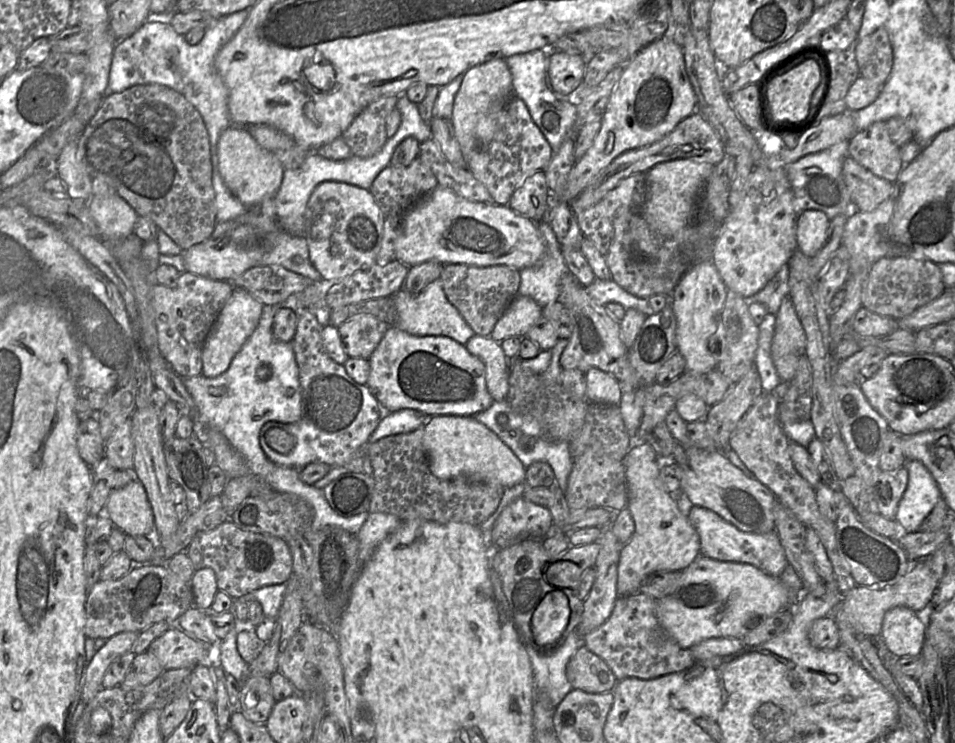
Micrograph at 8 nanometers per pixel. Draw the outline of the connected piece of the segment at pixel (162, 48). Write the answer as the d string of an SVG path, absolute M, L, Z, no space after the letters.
M249 10L223 16L204 34L197 45L189 45L169 23L145 22L132 36L115 45L109 75L108 95L137 85L159 84L182 94L200 113L209 135L212 183L215 192L216 220L229 221L248 210L226 186L219 167L217 145L221 133L232 124L228 109L228 89L215 67L219 51L234 37L249 16Z

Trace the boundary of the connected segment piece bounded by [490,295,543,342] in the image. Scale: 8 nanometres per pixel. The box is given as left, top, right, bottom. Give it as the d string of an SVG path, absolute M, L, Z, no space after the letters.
M517 295L495 324L490 337L497 342L509 337L525 337L528 330L542 317L542 310L532 298Z

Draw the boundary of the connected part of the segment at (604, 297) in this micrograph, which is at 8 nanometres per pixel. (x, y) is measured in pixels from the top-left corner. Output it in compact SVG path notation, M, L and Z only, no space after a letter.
M596 278L585 289L594 300L604 306L609 303L619 303L625 309L636 309L644 313L647 317L653 314L648 299L639 298L628 293L612 278L608 280Z

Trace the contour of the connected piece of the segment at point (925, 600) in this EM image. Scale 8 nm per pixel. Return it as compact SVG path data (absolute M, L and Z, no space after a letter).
M929 558L912 562L909 571L895 585L879 589L857 585L845 593L831 614L839 632L841 633L841 629L853 628L870 638L881 636L883 617L889 609L904 606L918 612L928 607L939 583L931 570L930 563Z

